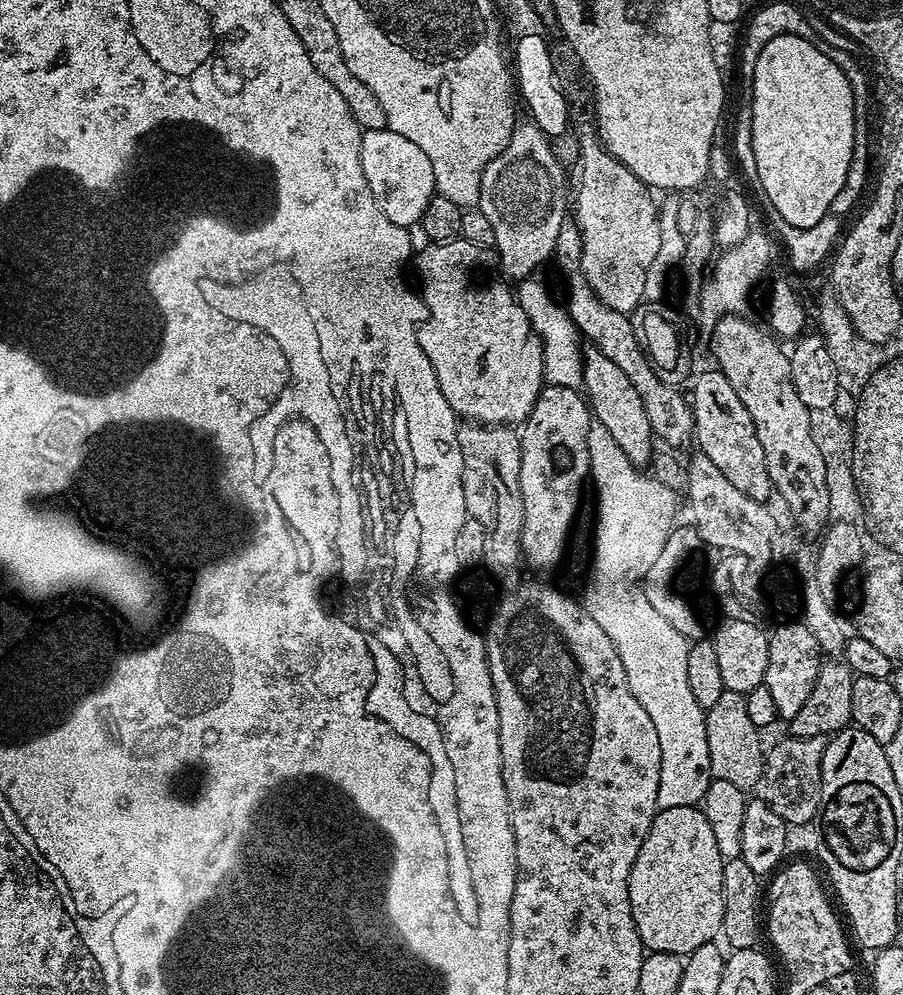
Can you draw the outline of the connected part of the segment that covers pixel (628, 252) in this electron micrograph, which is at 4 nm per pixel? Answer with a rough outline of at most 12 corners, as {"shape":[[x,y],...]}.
{"shape":[[580,140],[574,224],[590,286],[662,256],[653,189]]}

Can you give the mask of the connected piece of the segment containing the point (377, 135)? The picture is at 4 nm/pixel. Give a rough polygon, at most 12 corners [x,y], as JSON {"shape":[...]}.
{"shape":[[387,128],[360,137],[362,170],[394,225],[436,195],[430,158]]}

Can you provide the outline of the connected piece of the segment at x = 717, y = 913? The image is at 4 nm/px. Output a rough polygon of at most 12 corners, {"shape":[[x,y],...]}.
{"shape":[[703,807],[657,811],[628,883],[648,952],[683,957],[724,926]]}

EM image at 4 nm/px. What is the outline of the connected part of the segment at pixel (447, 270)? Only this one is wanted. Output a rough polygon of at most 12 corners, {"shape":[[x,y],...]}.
{"shape":[[415,257],[416,340],[453,412],[527,421],[544,346],[497,261]]}

